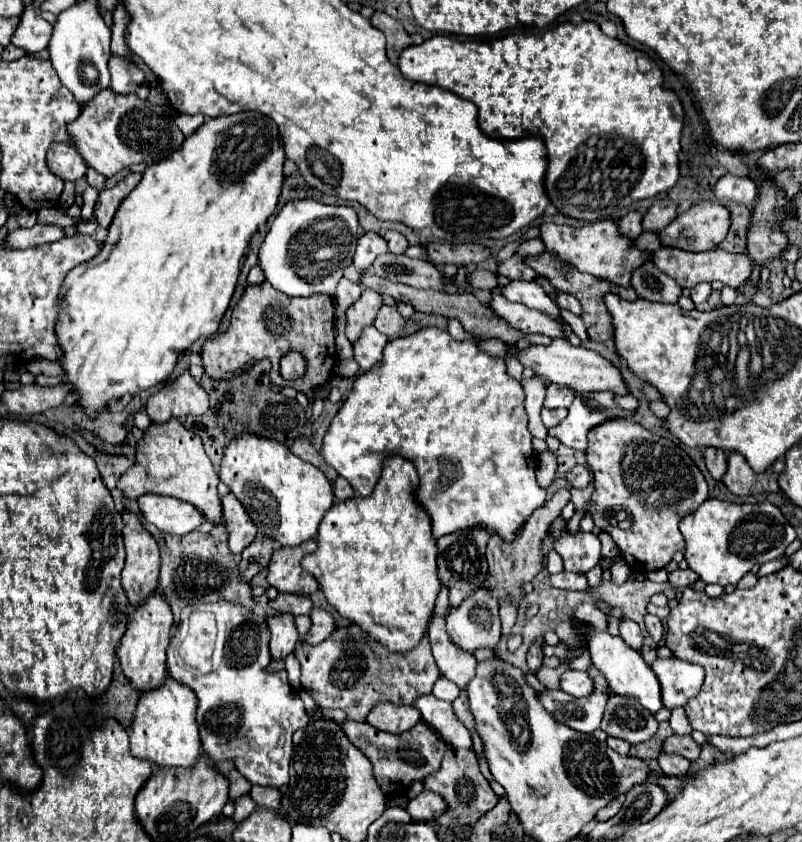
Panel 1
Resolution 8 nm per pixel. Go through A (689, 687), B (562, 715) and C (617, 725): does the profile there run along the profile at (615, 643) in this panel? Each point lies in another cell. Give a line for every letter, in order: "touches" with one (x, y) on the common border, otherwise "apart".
A: touches (658, 683)
B: touches (604, 677)
C: touches (635, 699)

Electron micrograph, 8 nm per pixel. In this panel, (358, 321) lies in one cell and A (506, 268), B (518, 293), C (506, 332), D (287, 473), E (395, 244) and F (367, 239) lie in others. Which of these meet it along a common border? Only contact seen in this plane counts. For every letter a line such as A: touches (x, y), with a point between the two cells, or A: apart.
A: apart
B: apart
C: touches (373, 290)
D: apart
E: apart
F: apart

